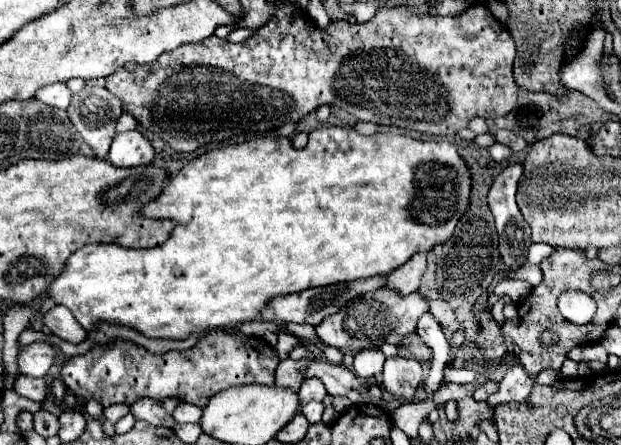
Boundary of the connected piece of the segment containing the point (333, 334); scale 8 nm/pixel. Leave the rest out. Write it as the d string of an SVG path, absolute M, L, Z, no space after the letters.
M382 288L376 294L362 294L362 296L354 298L340 312L324 318L324 322L320 322L320 326L316 326L316 336L322 340L322 344L334 346L340 350L348 348L348 346L354 346L354 350L378 348L384 342L400 346L400 338L404 338L404 334L410 334L412 330L416 330L416 322L426 310L428 310L426 300L418 292L414 292L410 296L400 296L398 292L394 292L390 288Z

